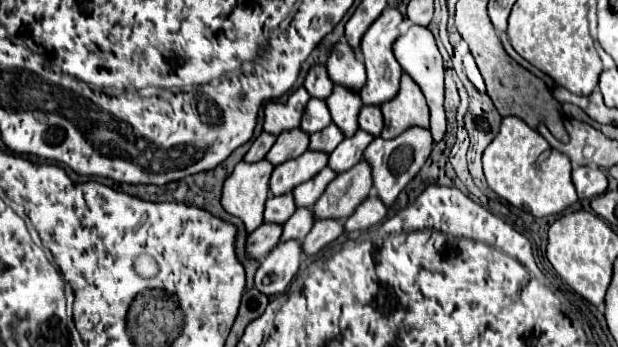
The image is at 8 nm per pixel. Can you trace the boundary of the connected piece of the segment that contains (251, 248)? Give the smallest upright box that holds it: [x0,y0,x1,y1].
[246,223,282,261]

